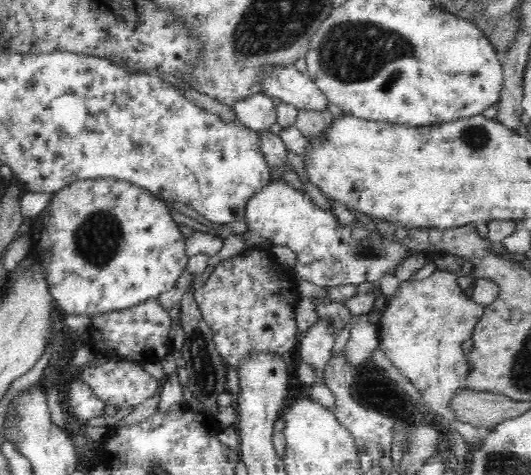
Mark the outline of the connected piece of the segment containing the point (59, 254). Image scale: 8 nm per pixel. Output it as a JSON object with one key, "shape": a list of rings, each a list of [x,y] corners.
{"shape":[[[115,177],[74,181],[64,187],[64,189],[60,189],[57,195],[50,201],[49,207],[44,209],[44,212],[40,213],[36,218],[32,219],[32,226],[29,231],[32,238],[31,248],[41,247],[44,257],[43,266],[45,265],[44,268],[46,274],[48,274],[50,293],[54,296],[54,300],[66,313],[77,313],[88,316],[141,304],[150,298],[158,298],[161,293],[170,291],[170,289],[176,286],[180,276],[186,272],[189,261],[188,255],[185,252],[186,237],[183,237],[181,232],[179,224],[174,223],[172,215],[170,215],[170,209],[164,201],[156,198],[150,191],[143,189],[143,187]]]}

